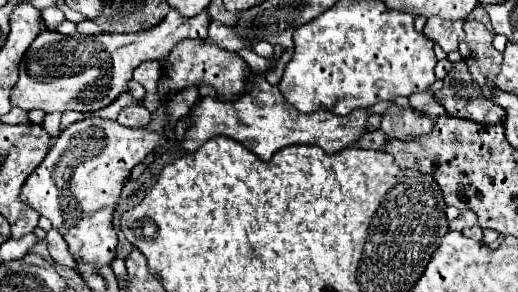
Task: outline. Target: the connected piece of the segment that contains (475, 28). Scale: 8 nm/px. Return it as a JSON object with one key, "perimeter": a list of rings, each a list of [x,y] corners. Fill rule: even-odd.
{"perimeter":[[[464,22],[466,38],[460,44],[460,54],[470,68],[472,78],[480,84],[482,94],[492,98],[494,80],[500,72],[502,54],[492,46],[492,34],[480,22]]]}

